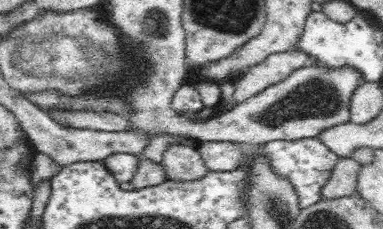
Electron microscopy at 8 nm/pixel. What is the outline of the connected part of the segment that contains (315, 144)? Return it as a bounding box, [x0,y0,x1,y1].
[254,137,338,210]

